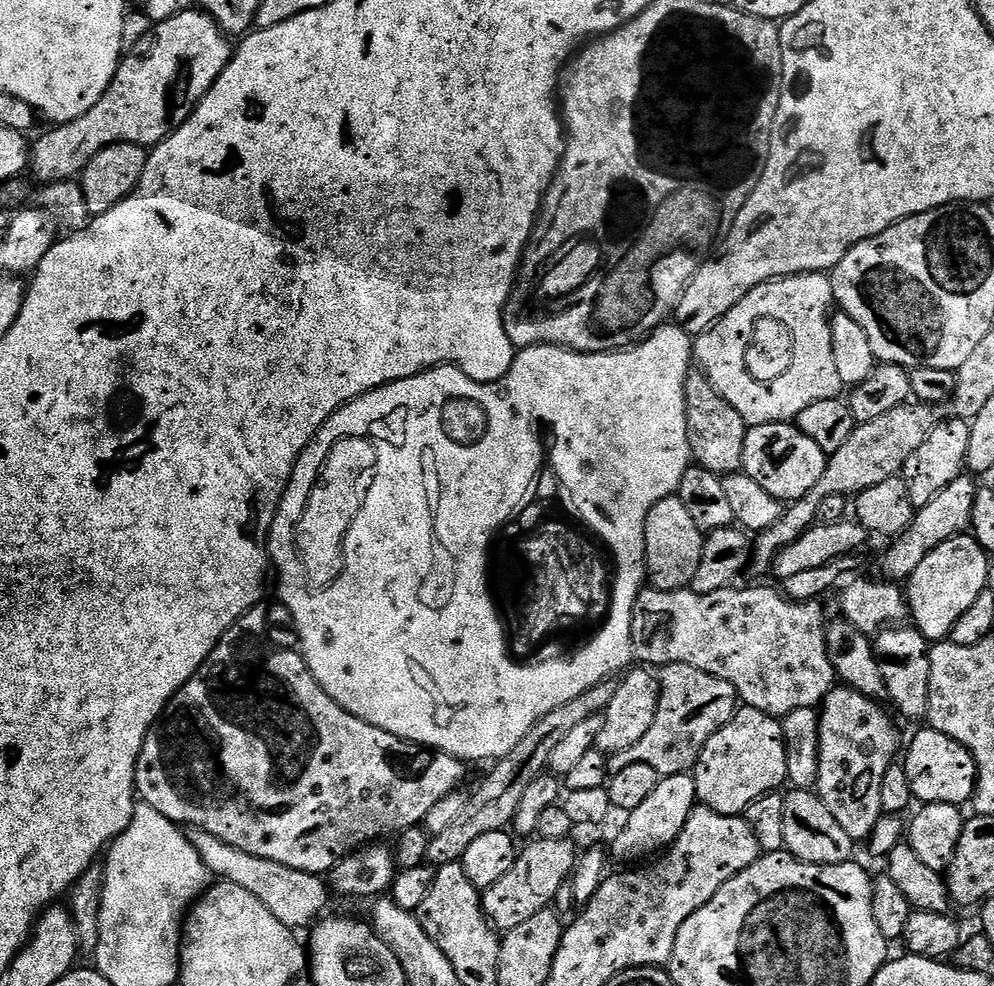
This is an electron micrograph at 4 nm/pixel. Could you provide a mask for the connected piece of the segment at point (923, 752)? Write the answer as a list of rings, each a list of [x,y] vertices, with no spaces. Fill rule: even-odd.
[[[927,726],[908,744],[908,753],[902,756],[906,778],[910,778],[910,790],[921,805],[955,804],[964,806],[976,794],[976,763],[966,750],[954,738],[942,734]]]

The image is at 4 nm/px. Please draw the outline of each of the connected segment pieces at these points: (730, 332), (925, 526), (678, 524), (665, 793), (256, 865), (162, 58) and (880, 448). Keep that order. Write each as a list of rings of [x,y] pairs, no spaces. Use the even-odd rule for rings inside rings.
[[[831,279],[824,284],[815,284],[814,282],[780,284],[779,280],[768,280],[764,284],[759,284],[754,290],[750,290],[746,294],[746,298],[742,298],[742,302],[734,305],[717,324],[695,337],[695,363],[698,365],[699,371],[704,373],[704,377],[712,383],[714,390],[718,390],[718,394],[722,394],[722,398],[726,398],[726,402],[730,402],[730,406],[734,406],[734,410],[738,410],[738,414],[742,414],[745,425],[762,426],[763,424],[783,424],[795,421],[796,416],[802,414],[802,410],[806,410],[806,406],[810,406],[814,402],[837,399],[841,395],[840,391],[845,387],[842,378],[838,378],[838,369],[834,366],[832,322],[830,311],[828,312],[828,307],[831,309],[833,304]],[[764,308],[776,308],[778,320],[794,322],[792,328],[798,338],[798,344],[802,340],[800,356],[804,356],[804,372],[798,372],[798,376],[778,378],[770,384],[766,384],[758,376],[750,374],[750,366],[748,366],[748,358],[746,358],[746,346],[750,346],[750,340],[752,340],[750,328],[756,328],[756,324],[758,324],[756,314],[760,314],[760,310],[764,312]]]
[[[968,474],[954,478],[954,482],[950,482],[950,486],[946,486],[946,490],[942,490],[938,498],[934,498],[934,502],[926,502],[926,506],[915,509],[908,529],[889,543],[892,545],[885,550],[884,557],[880,560],[880,568],[884,571],[881,572],[883,579],[889,582],[907,581],[914,570],[918,570],[922,558],[926,558],[926,554],[934,550],[934,546],[942,546],[942,542],[963,536],[971,529],[974,498],[978,489],[977,482],[971,479],[975,480]]]
[[[667,496],[650,510],[646,518],[646,580],[651,587],[660,592],[678,592],[687,589],[692,583],[698,562],[702,562],[705,533],[694,526],[686,506],[682,506],[680,497]]]
[[[691,774],[663,777],[654,794],[650,794],[650,798],[642,802],[642,806],[627,813],[625,820],[628,821],[625,822],[624,829],[612,840],[611,859],[640,862],[663,852],[669,844],[674,842],[674,838],[678,838],[682,826],[688,820],[688,815],[693,812],[697,804],[696,787]]]
[[[201,828],[191,829],[187,837],[213,877],[226,884],[242,886],[242,890],[250,890],[250,894],[254,894],[254,898],[258,898],[258,902],[262,902],[262,906],[266,906],[266,910],[270,910],[270,914],[274,914],[274,918],[278,918],[278,922],[286,927],[293,930],[307,929],[325,915],[324,907],[328,904],[330,888],[325,881],[325,885],[320,881],[323,879],[317,873],[294,870],[290,866],[282,866],[282,862],[270,862],[254,854],[246,854],[222,842],[222,838],[206,834],[206,830]]]
[[[189,10],[174,14],[174,18],[166,18],[159,21],[155,25],[156,28],[149,36],[144,36],[136,44],[136,49],[129,51],[123,57],[118,66],[118,70],[114,74],[114,78],[110,82],[110,86],[102,94],[102,98],[98,98],[98,102],[90,110],[86,110],[86,114],[82,114],[82,118],[74,118],[69,124],[57,124],[49,127],[49,132],[41,138],[40,141],[33,143],[30,148],[30,172],[33,176],[36,175],[40,182],[51,182],[59,180],[71,180],[79,177],[83,173],[86,165],[100,153],[103,148],[109,148],[112,144],[139,144],[141,146],[155,146],[164,141],[171,132],[175,132],[181,124],[188,121],[188,115],[196,109],[196,104],[205,96],[214,86],[214,82],[218,82],[218,78],[222,74],[222,70],[226,70],[226,66],[232,60],[234,55],[234,44],[219,26],[216,25],[216,20],[213,16],[208,15],[203,10]]]
[[[909,402],[902,406],[894,406],[886,414],[874,418],[874,422],[857,424],[856,429],[846,438],[846,443],[828,456],[826,470],[822,470],[822,478],[801,500],[793,500],[781,511],[778,522],[755,537],[754,547],[750,552],[750,560],[760,572],[767,573],[773,560],[790,542],[794,542],[813,524],[817,523],[818,506],[822,506],[822,498],[830,496],[851,497],[870,490],[870,486],[878,486],[878,482],[886,482],[886,478],[899,476],[906,466],[906,458],[926,442],[930,430],[939,424],[942,413],[939,407],[923,402]]]

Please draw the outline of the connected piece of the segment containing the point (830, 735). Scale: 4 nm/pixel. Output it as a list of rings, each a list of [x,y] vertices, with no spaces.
[[[836,686],[819,709],[820,757],[814,791],[822,802],[826,802],[826,810],[830,810],[830,815],[841,824],[846,834],[850,834],[854,842],[867,841],[874,830],[874,822],[885,815],[882,810],[882,777],[897,759],[896,747],[900,744],[900,736],[896,733],[895,722],[892,721],[893,713],[887,707],[884,709],[884,706],[881,701],[872,700],[854,688]]]

